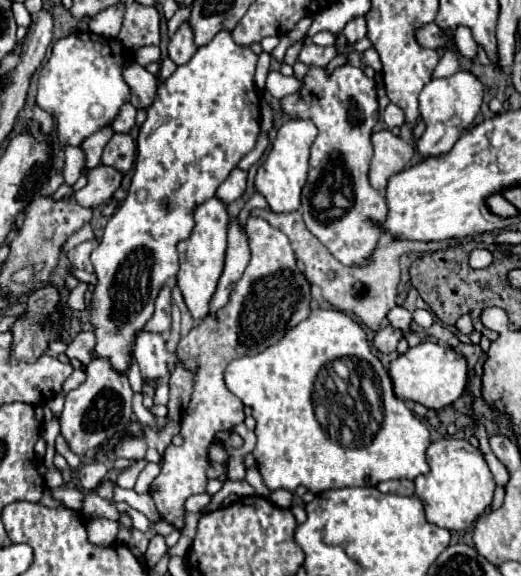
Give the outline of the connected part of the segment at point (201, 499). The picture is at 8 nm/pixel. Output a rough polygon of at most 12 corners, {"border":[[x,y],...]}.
{"border":[[208,493],[188,497],[184,509],[200,511],[202,505],[208,505]]}

